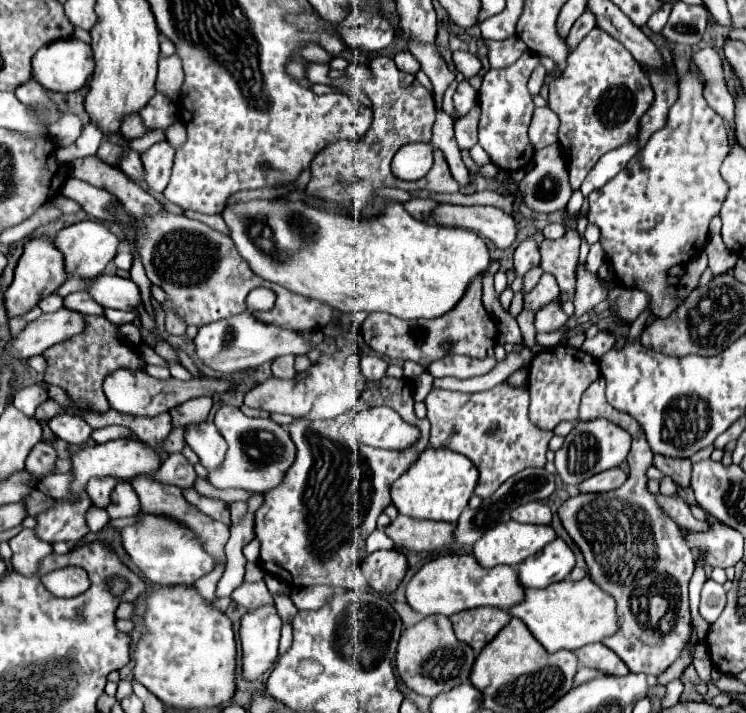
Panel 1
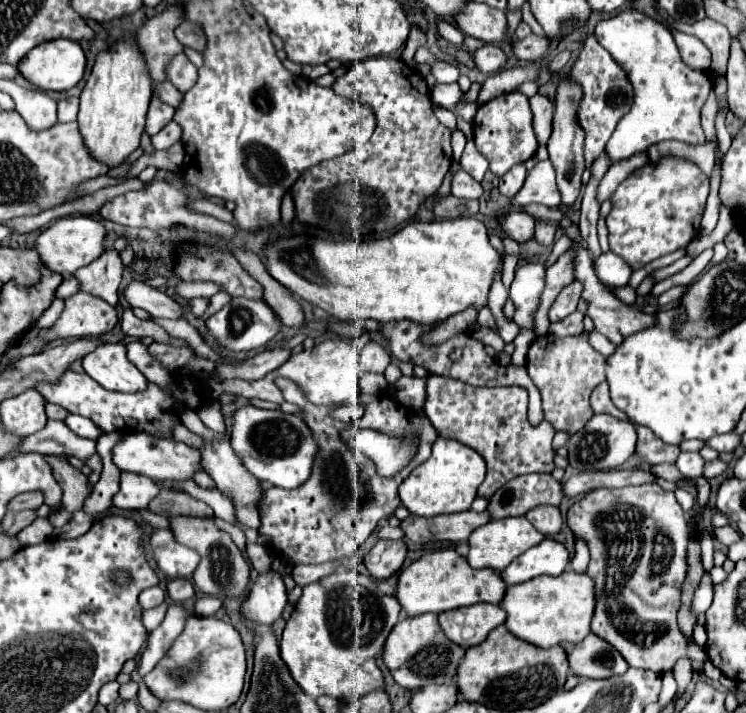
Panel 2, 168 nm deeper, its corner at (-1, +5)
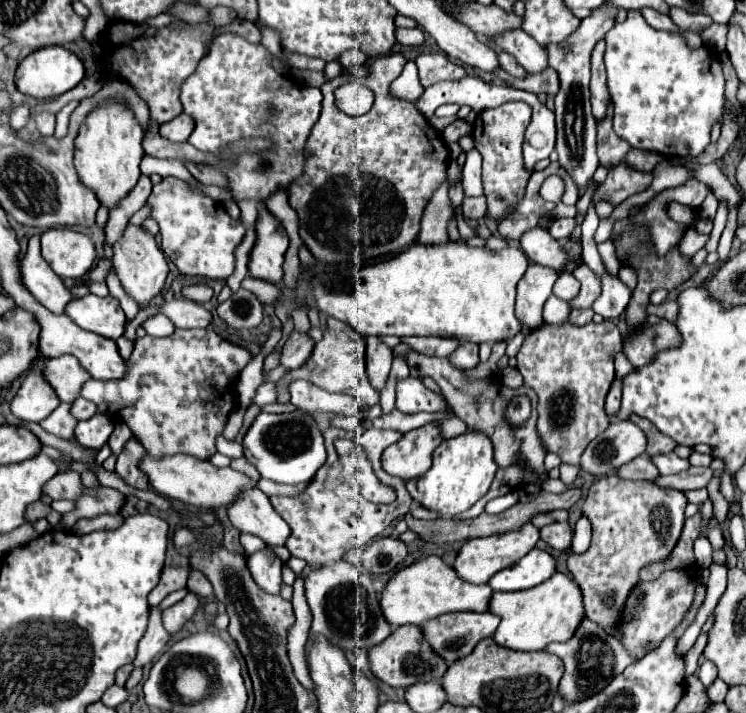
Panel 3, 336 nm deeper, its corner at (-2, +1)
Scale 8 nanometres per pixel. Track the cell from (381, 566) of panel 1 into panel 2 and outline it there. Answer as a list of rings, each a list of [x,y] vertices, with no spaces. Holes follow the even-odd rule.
[[[378,539],[376,545],[366,553],[364,565],[374,579],[388,579],[402,567],[406,553],[408,553],[408,547],[402,539],[398,541]]]

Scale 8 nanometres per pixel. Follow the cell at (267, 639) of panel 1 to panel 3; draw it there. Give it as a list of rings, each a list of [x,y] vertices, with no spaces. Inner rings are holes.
[[[269,547],[261,549],[259,553],[253,553],[247,557],[247,567],[255,579],[255,583],[271,593],[271,595],[279,595],[283,579],[281,579],[281,569],[283,569],[283,561],[279,557],[275,557],[271,553]]]

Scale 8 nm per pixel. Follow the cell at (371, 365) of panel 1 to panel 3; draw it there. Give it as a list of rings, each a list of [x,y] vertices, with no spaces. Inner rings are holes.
[[[367,337],[367,375],[375,389],[381,389],[389,375],[393,351],[379,337]]]

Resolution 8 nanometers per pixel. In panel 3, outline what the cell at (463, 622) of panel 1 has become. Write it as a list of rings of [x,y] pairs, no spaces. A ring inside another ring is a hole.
[[[485,611],[485,613],[445,613],[445,615],[439,615],[439,617],[435,617],[435,619],[425,623],[423,625],[423,635],[431,643],[435,653],[439,653],[451,665],[457,659],[469,655],[473,651],[473,647],[481,639],[493,637],[493,633],[497,631],[499,623],[501,623],[501,619],[495,617],[489,611]]]

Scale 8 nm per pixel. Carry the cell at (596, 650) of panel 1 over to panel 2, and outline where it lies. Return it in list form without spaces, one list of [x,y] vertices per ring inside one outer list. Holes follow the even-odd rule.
[[[588,633],[580,643],[560,643],[568,655],[570,673],[584,679],[606,679],[622,675],[628,669],[624,657],[604,639]]]

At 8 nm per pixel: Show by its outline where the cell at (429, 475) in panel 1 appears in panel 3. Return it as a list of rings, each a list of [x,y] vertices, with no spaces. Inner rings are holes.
[[[467,431],[459,437],[445,439],[435,451],[433,451],[433,465],[431,469],[415,479],[407,481],[407,491],[413,497],[415,503],[421,507],[437,513],[439,517],[455,517],[467,509],[471,509],[473,503],[477,503],[487,491],[495,477],[497,463],[493,459],[493,443],[485,433],[479,431]]]

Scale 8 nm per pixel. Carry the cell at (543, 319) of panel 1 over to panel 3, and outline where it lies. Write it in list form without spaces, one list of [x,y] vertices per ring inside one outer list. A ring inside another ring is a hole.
[[[579,265],[573,271],[573,275],[581,283],[581,291],[579,291],[579,295],[575,299],[569,301],[569,307],[571,307],[571,311],[575,311],[575,309],[589,309],[591,303],[595,301],[595,297],[599,295],[599,289],[601,289],[599,279],[595,277],[595,273],[587,265]]]

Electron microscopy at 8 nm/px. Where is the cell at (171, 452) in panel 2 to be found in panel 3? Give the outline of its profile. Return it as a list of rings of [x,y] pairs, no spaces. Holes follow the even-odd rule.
[[[185,453],[165,455],[165,457],[143,455],[139,469],[149,477],[149,483],[153,485],[153,489],[157,493],[171,497],[171,499],[179,499],[179,501],[195,505],[195,507],[205,507],[205,509],[225,507],[235,499],[235,495],[239,495],[241,491],[255,485],[255,481],[251,481],[249,477],[245,477],[243,473],[239,473],[231,467],[219,469],[219,467],[211,465],[209,461],[201,461],[201,459],[195,459],[193,455],[185,455]]]

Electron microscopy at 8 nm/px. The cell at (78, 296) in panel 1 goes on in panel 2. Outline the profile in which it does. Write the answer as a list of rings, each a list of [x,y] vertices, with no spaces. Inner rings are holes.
[[[110,245],[94,263],[82,267],[74,277],[80,279],[82,291],[88,291],[110,305],[118,305],[118,285],[122,277],[120,253]]]

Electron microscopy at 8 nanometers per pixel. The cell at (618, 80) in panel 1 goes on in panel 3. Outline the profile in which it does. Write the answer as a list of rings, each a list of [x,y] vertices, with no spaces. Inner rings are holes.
[[[599,41],[591,55],[591,105],[597,123],[599,119],[603,119],[603,115],[607,115],[607,109],[611,105],[611,93],[607,91],[607,71],[603,67],[603,53],[605,43]]]

